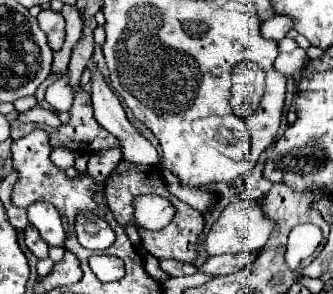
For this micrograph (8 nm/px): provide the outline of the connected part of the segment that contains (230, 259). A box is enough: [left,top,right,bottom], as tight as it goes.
[200,251,258,275]

